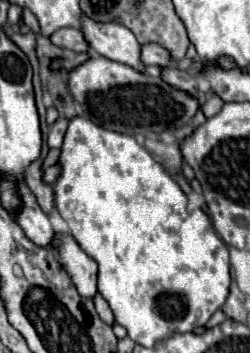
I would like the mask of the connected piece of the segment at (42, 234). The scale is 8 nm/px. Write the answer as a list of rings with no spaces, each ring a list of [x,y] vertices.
[[[24,182],[18,186],[18,190],[22,196],[22,208],[16,216],[18,226],[24,230],[28,240],[32,240],[36,246],[52,250],[54,230],[48,216],[38,208],[38,204],[34,204],[34,196],[30,196],[30,190],[26,188]]]

